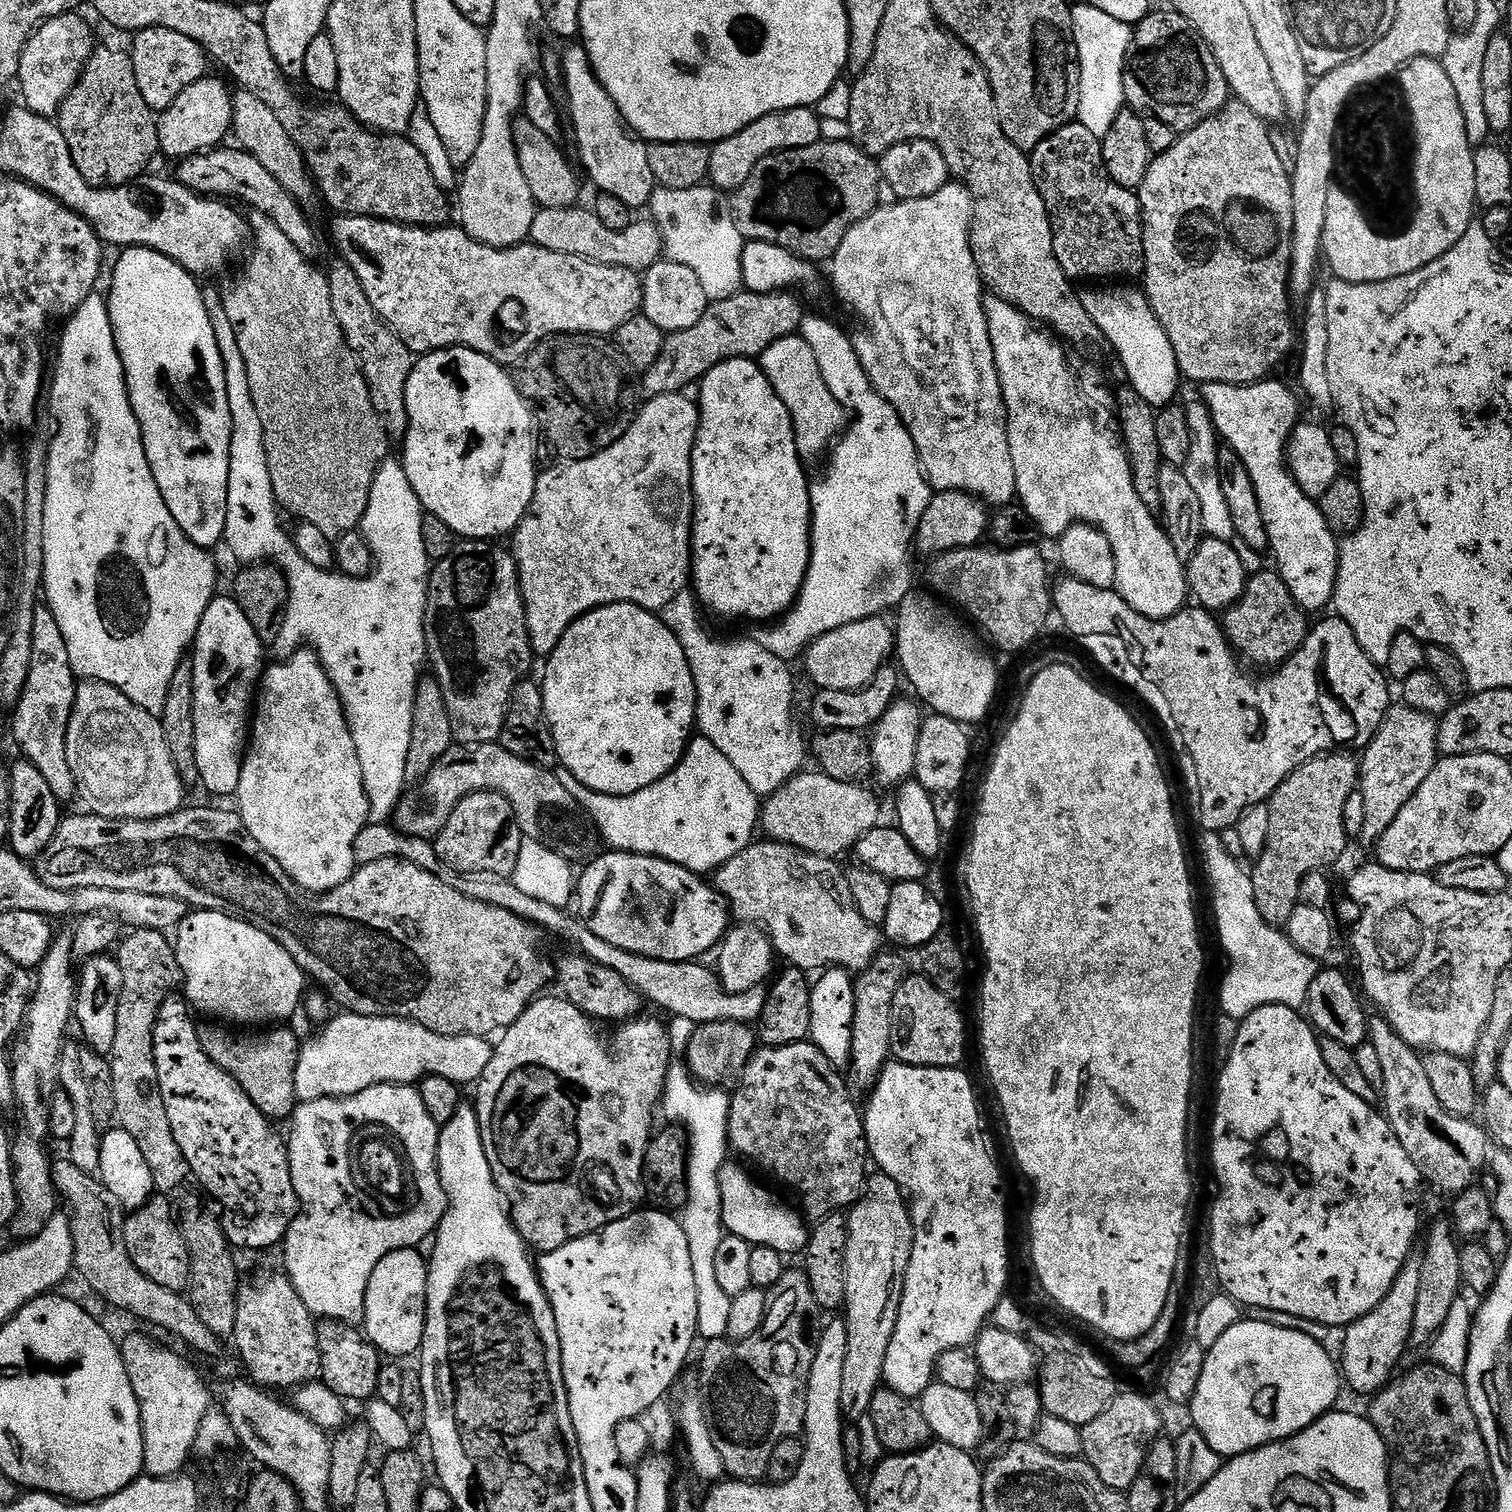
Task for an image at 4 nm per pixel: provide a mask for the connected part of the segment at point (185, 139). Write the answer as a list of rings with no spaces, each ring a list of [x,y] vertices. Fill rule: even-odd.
[[[212,74],[194,82],[194,86],[186,86],[186,90],[174,98],[172,105],[159,113],[156,129],[160,152],[173,156],[173,161],[179,162],[185,156],[196,156],[223,145],[232,130],[232,97],[233,93],[228,92],[227,86],[215,80]]]

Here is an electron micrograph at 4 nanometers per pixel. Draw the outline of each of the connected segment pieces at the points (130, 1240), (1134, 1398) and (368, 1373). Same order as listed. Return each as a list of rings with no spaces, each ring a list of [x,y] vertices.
[[[153,1198],[137,1210],[127,1213],[124,1228],[122,1224],[122,1239],[134,1266],[146,1274],[158,1286],[166,1286],[170,1290],[183,1293],[190,1278],[190,1258],[186,1250],[186,1242],[180,1233],[171,1207],[164,1198]]]
[[[1121,1391],[1112,1399],[1112,1404],[1094,1422],[1080,1429],[1082,1434],[1083,1459],[1116,1492],[1127,1493],[1142,1470],[1144,1456],[1152,1443],[1161,1435],[1160,1412],[1144,1396],[1136,1392]]]
[[[320,1320],[316,1326],[320,1343],[319,1379],[345,1402],[367,1402],[377,1395],[378,1376],[382,1365],[381,1353],[369,1344],[355,1327],[340,1324],[337,1320]]]

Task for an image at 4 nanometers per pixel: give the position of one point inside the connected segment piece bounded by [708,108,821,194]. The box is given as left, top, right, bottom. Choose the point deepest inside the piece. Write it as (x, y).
(732, 161)

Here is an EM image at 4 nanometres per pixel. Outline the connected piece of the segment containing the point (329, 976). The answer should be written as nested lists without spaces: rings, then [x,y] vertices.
[[[185,806],[179,812],[163,816],[157,820],[115,820],[114,818],[102,818],[91,814],[84,816],[65,815],[60,821],[54,838],[46,846],[46,850],[35,857],[34,867],[38,878],[46,882],[46,886],[54,886],[56,890],[63,892],[75,892],[77,888],[105,888],[106,890],[130,890],[139,894],[165,895],[167,898],[184,900],[185,903],[196,910],[207,910],[209,912],[226,912],[229,916],[239,916],[240,919],[248,921],[258,930],[270,934],[281,946],[298,962],[305,977],[309,981],[317,980],[319,987],[330,997],[333,1005],[341,1004],[341,1009],[357,1012],[359,1016],[397,1016],[403,1020],[413,1020],[418,1026],[426,1026],[426,1030],[434,1030],[434,1034],[446,1034],[447,1036],[482,1036],[487,1037],[488,1032],[499,1033],[509,1028],[522,1013],[528,1009],[528,1005],[537,999],[540,987],[544,979],[549,979],[550,968],[544,965],[544,939],[545,933],[524,920],[518,914],[510,910],[502,910],[493,904],[486,902],[474,902],[474,898],[466,898],[466,894],[458,894],[454,886],[446,886],[440,876],[428,873],[414,862],[401,860],[398,857],[386,856],[376,862],[361,864],[357,867],[342,886],[332,888],[329,892],[313,894],[305,892],[302,886],[298,886],[254,842],[250,830],[242,822],[242,818],[235,811],[223,812],[220,808],[191,808]]]

